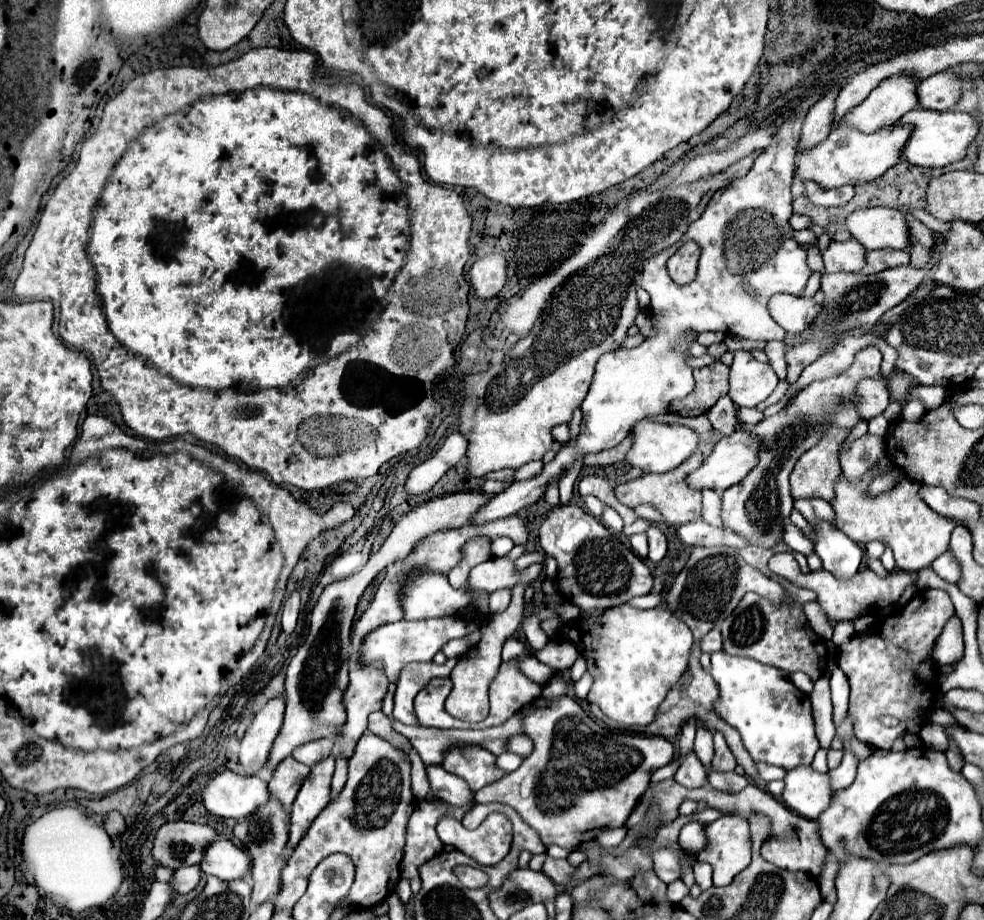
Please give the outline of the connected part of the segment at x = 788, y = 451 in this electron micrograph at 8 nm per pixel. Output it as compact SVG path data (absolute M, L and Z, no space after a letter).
M867 347L856 353L854 363L848 371L842 371L830 379L814 381L798 395L794 395L782 411L772 417L762 419L754 425L752 435L760 441L758 465L746 475L740 483L732 485L722 493L722 523L734 533L748 539L752 545L772 547L782 541L784 521L792 511L792 493L788 475L792 473L796 461L802 453L818 443L822 433L830 425L840 425L842 429L854 429L862 417L858 417L858 409L854 409L854 389L858 381L866 377L882 377L880 365L882 353L876 347Z

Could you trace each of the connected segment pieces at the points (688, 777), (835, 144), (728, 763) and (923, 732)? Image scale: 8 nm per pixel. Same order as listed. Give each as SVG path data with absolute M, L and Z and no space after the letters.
M688 753L686 757L682 757L680 767L676 769L674 779L684 785L684 787L702 787L706 785L706 769L704 765L698 761L698 757L694 757L694 753Z
M884 127L878 133L870 135L864 135L858 129L832 129L832 133L818 145L814 145L814 149L798 153L794 177L802 183L814 181L822 189L834 189L840 185L862 185L880 177L886 169L900 161L900 151L908 137L908 127Z
M714 731L714 759L712 767L716 771L734 771L736 767L736 757L732 755L730 747L724 741L724 735L720 731Z
M926 723L926 725L920 729L920 739L922 739L922 743L924 743L928 749L934 749L934 751L940 751L940 753L944 753L944 751L948 749L948 737L946 737L942 725Z

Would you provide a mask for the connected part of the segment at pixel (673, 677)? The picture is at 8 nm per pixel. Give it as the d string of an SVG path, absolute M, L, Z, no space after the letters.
M624 603L602 611L596 619L576 617L562 623L556 637L574 643L586 659L586 669L594 679L588 703L596 703L606 717L626 727L654 721L658 705L686 671L694 645L692 631L670 613L668 605L644 611Z

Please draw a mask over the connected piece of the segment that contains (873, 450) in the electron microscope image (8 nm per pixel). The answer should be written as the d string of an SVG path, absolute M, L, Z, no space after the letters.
M864 435L856 439L846 455L840 455L842 473L848 481L858 481L868 467L874 467L882 457L886 455L886 443L884 437L876 435Z

